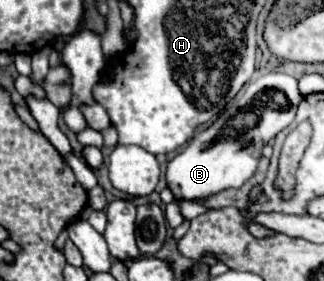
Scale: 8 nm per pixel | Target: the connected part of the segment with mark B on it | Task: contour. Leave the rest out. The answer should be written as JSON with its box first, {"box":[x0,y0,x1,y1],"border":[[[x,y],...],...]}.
{"box":[166,72,302,202],"border":[[[270,72],[250,82],[242,96],[236,96],[218,120],[206,130],[198,132],[170,162],[166,168],[166,184],[176,202],[198,200],[228,190],[240,188],[250,180],[262,158],[264,142],[272,140],[280,130],[290,126],[302,96],[296,80],[282,72]]]}

